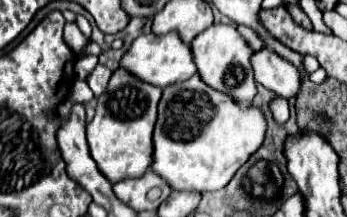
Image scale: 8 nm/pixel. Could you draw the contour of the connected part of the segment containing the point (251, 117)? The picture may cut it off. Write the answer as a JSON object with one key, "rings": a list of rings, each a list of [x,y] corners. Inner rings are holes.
{"rings":[[[200,75],[164,89],[154,129],[152,169],[176,191],[218,191],[258,151],[266,135],[266,117],[256,105],[238,105],[230,95],[208,87]]]}

